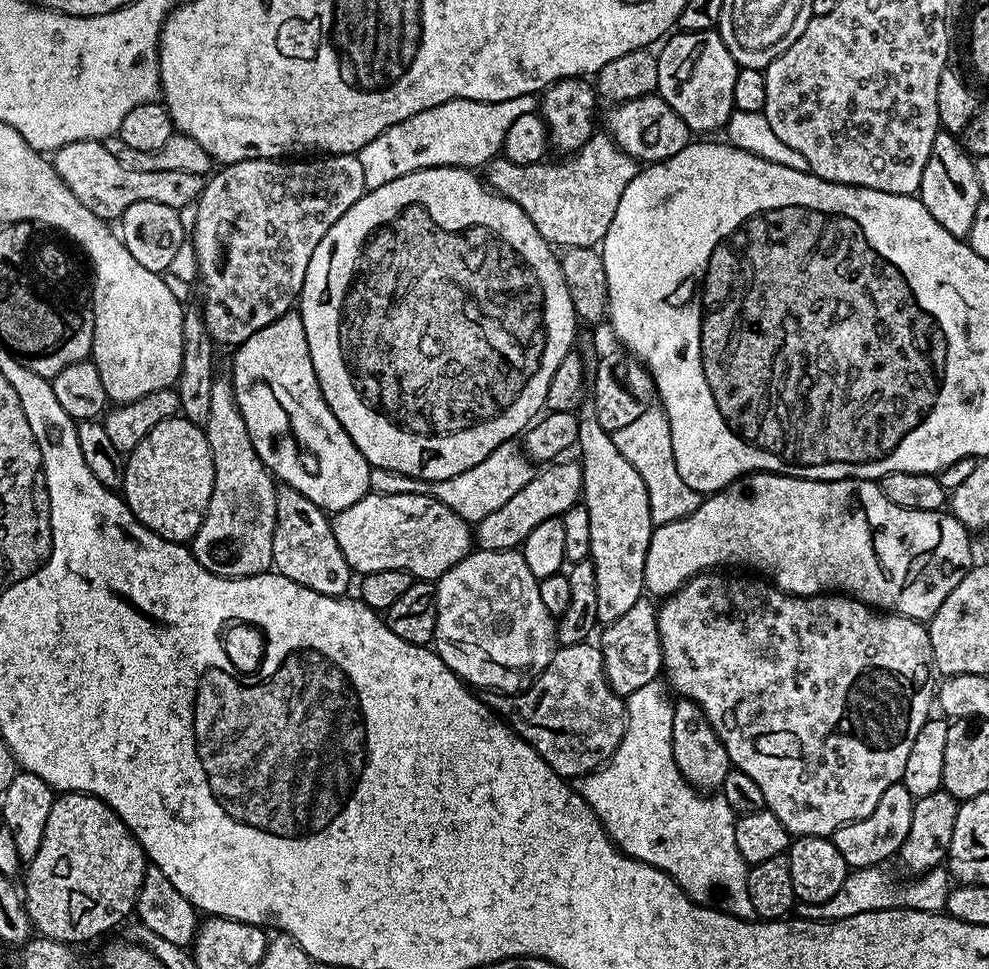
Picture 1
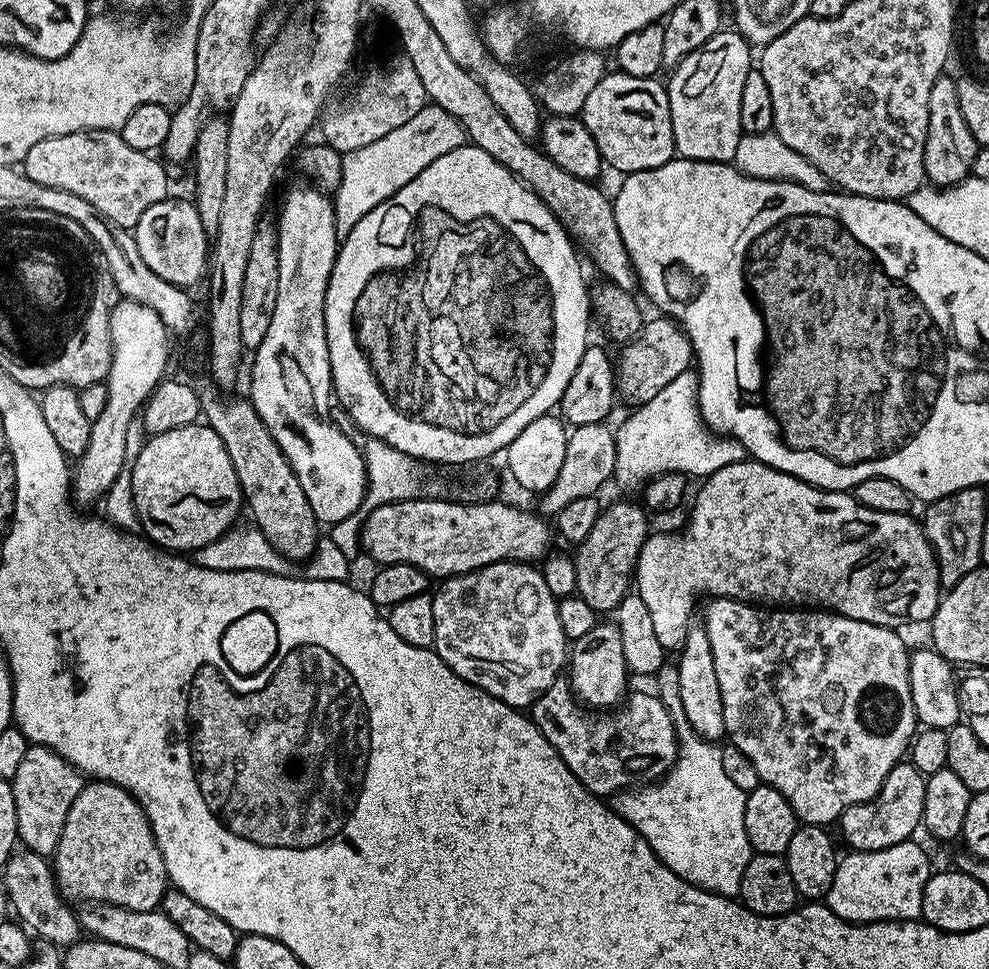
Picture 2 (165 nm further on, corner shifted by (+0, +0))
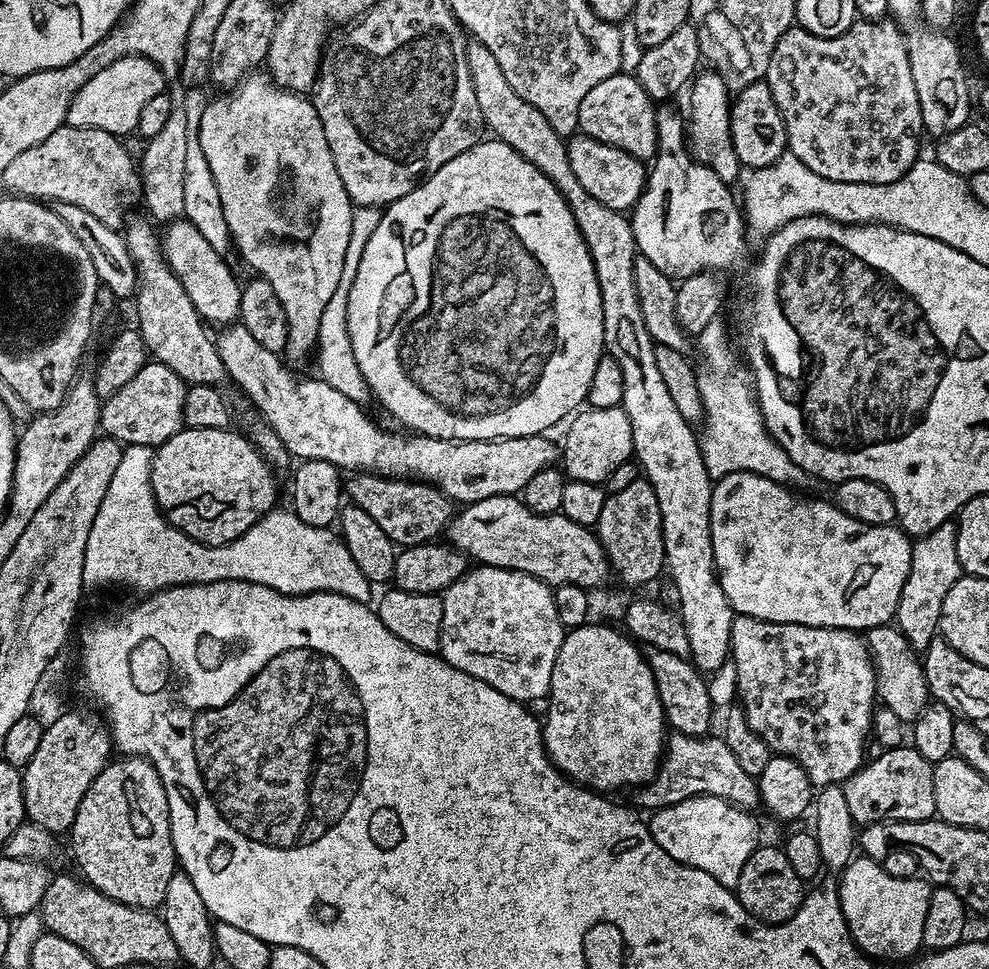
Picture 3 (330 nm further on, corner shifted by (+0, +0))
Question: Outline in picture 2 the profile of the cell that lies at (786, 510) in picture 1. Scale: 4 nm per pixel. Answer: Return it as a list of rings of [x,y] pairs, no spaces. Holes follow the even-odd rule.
[[[745,458],[737,462],[736,464],[727,464],[719,468],[713,476],[707,477],[703,481],[704,484],[700,488],[700,493],[696,496],[696,505],[692,508],[692,517],[688,520],[688,525],[684,528],[684,533],[680,532],[660,532],[657,534],[649,535],[647,542],[642,546],[640,551],[640,557],[636,563],[636,570],[634,573],[634,588],[635,591],[642,598],[642,602],[646,602],[647,608],[650,610],[650,618],[654,625],[654,634],[658,637],[658,642],[662,642],[662,646],[665,650],[679,650],[683,648],[686,642],[686,634],[690,627],[690,621],[688,621],[688,615],[696,608],[696,599],[699,598],[703,592],[709,592],[709,597],[715,598],[717,596],[728,596],[732,600],[742,600],[745,602],[751,602],[757,606],[815,606],[820,610],[827,610],[830,612],[837,612],[839,616],[845,616],[846,618],[854,618],[855,620],[861,620],[862,622],[870,622],[871,624],[877,624],[883,628],[895,628],[897,630],[903,629],[903,624],[920,624],[923,622],[931,621],[932,615],[935,614],[937,606],[940,604],[940,598],[942,595],[942,589],[940,586],[940,566],[936,562],[936,555],[932,549],[932,543],[928,541],[926,534],[924,533],[924,525],[919,519],[912,520],[911,515],[903,516],[902,514],[882,514],[878,510],[870,510],[866,506],[862,506],[856,501],[855,495],[849,494],[847,491],[843,492],[828,492],[824,488],[816,488],[812,484],[806,484],[804,481],[797,478],[797,476],[791,476],[785,472],[779,472],[776,468],[771,468],[765,464],[761,464],[760,461],[751,458]]]

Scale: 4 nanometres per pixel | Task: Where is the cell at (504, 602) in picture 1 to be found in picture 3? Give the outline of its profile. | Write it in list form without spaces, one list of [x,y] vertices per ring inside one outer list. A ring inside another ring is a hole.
[[[480,566],[475,570],[465,572],[462,579],[442,593],[444,609],[439,655],[450,666],[494,686],[494,690],[506,694],[511,700],[543,701],[552,690],[554,662],[566,635],[564,623],[558,618],[554,606],[553,589],[536,576],[511,572],[509,568]]]

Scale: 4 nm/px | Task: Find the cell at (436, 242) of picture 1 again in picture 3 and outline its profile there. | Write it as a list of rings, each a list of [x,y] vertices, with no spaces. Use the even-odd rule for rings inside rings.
[[[484,138],[473,144],[476,145],[466,149],[465,152],[457,151],[456,156],[450,158],[450,162],[446,162],[446,166],[439,168],[433,176],[428,177],[423,184],[419,184],[410,194],[398,198],[383,209],[378,222],[378,230],[374,230],[374,234],[370,234],[370,242],[366,242],[366,250],[362,250],[362,262],[358,262],[358,274],[354,274],[354,282],[350,286],[348,305],[346,306],[346,326],[350,330],[350,346],[354,358],[358,362],[358,370],[362,370],[362,378],[368,383],[369,393],[374,397],[374,400],[377,400],[394,419],[401,420],[408,427],[405,429],[411,430],[413,433],[421,436],[433,436],[439,440],[509,440],[511,436],[539,436],[552,430],[548,428],[554,427],[559,420],[567,421],[588,399],[590,382],[594,378],[594,366],[598,366],[600,357],[606,352],[602,294],[598,290],[598,278],[594,274],[594,262],[590,258],[590,250],[574,222],[574,214],[570,214],[570,206],[562,198],[562,194],[554,186],[554,182],[550,182],[550,178],[546,178],[546,174],[542,174],[542,170],[538,170],[538,166],[526,162],[526,158],[522,158],[522,154],[518,154],[518,150],[506,146],[500,140]]]

